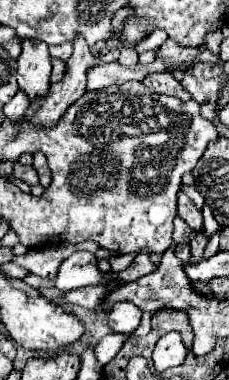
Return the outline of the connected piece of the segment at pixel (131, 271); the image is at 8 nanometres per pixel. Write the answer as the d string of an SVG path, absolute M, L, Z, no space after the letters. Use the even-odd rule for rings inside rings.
M142 252L126 270L119 273L111 272L109 277L114 280L122 280L123 282L128 283L138 280L141 276L151 273L156 269L157 267L151 261L150 256L147 253Z

